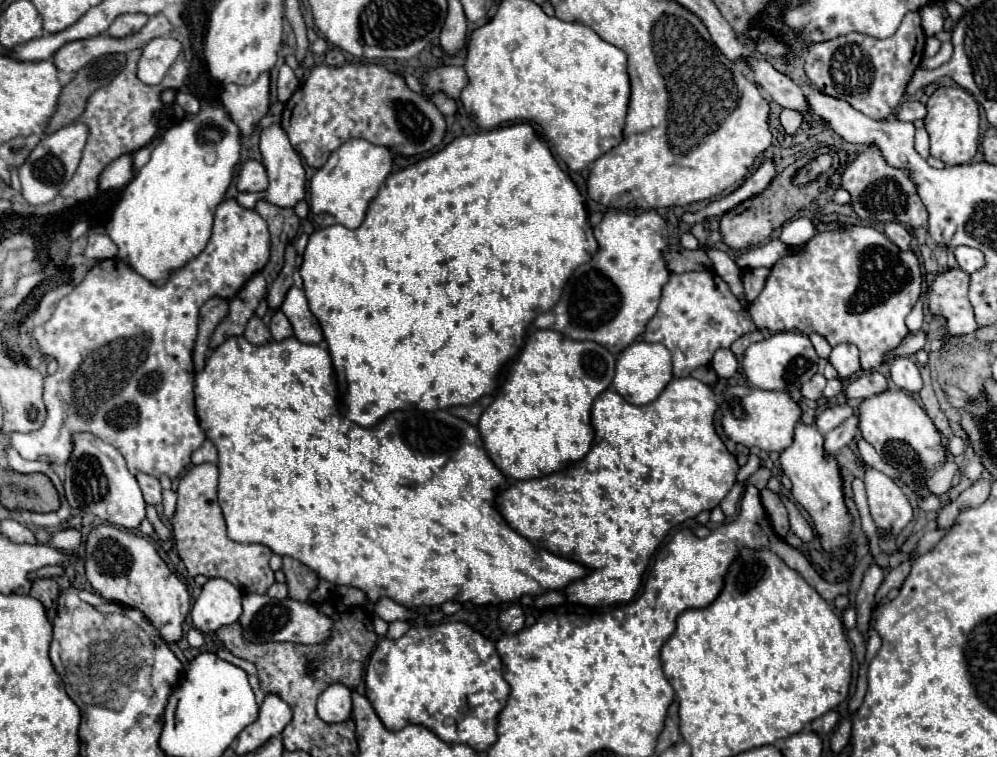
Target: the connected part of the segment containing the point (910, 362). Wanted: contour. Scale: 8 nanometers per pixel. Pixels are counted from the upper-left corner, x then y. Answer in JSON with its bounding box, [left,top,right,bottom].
[890,357,922,393]

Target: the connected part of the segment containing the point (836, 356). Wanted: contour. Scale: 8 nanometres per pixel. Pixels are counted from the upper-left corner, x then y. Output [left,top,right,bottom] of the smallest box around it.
[828,343,860,379]

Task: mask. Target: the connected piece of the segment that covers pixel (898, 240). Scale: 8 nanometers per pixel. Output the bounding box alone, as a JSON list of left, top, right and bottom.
[884,223,910,249]

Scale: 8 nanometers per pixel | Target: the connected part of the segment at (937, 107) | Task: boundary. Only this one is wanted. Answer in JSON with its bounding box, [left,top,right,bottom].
[924,87,980,165]

